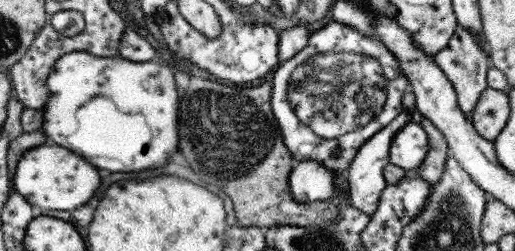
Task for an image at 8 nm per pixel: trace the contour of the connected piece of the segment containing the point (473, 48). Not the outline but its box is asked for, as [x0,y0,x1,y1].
[433,25,490,114]

